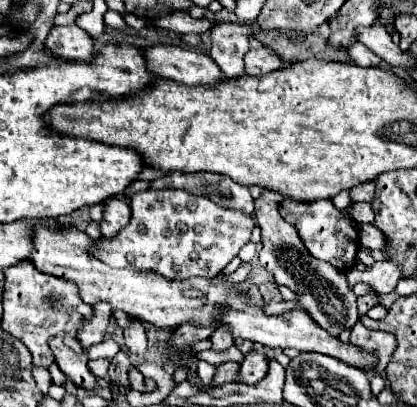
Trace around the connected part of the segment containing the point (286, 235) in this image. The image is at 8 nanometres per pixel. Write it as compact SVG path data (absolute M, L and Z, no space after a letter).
M264 191L260 199L256 199L256 223L262 229L262 249L260 249L260 263L266 267L274 277L276 283L284 283L296 293L294 301L280 301L276 305L266 305L264 313L268 315L280 315L290 309L304 309L316 325L338 337L344 329L352 329L352 325L358 321L358 309L356 309L356 295L348 285L346 273L340 273L332 265L314 259L308 249L304 249L304 243L300 241L296 229L286 223L278 213L278 199L282 195Z

